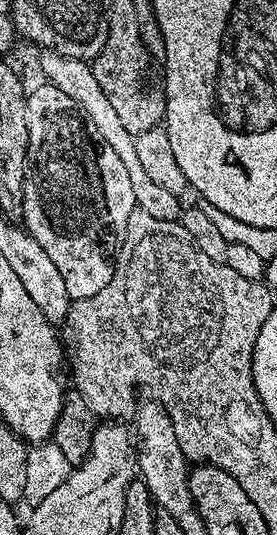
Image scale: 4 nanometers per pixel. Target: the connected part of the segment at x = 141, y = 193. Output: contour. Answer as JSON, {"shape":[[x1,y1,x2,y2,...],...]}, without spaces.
{"shape":[[42,50,39,55,38,66,42,69,43,76,46,77,43,79,49,85,60,88,60,92,65,92,71,100,76,100,76,104,81,106,86,114,86,119,96,128,99,136,108,143,112,148,112,152,116,152,116,156,120,156,120,160,124,164,124,169,128,172,132,183,132,196,134,197,135,207,148,212,148,216,156,216,156,220,177,223,184,209,183,203,178,203,181,202,179,195,167,192,165,188,160,188,160,184,155,184,144,173,140,159,136,156,134,135,128,132,128,128,124,128,120,116,112,109,112,103,108,101,108,96,104,96,104,91,100,89,100,83,96,81,93,65,81,58,60,56,51,50]]}

